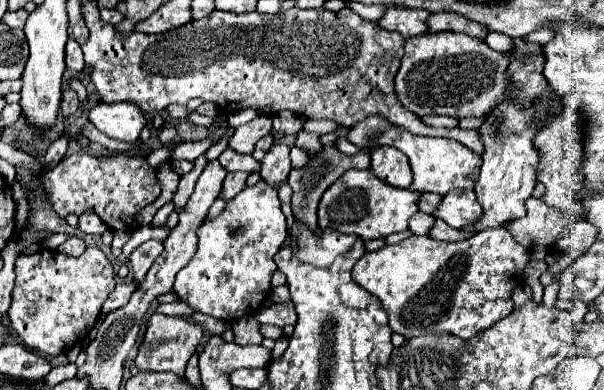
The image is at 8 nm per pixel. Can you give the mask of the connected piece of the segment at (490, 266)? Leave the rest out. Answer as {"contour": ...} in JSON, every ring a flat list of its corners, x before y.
{"contour":[[493,228,473,234,461,242,437,242,429,236,409,236,407,240,383,246,375,252,365,252,353,266,353,282,379,298,383,310,389,314,389,328,405,338,427,332,449,332,463,340,493,326,513,310,511,292,523,280,523,268,531,260,531,252,517,244,507,228]]}

